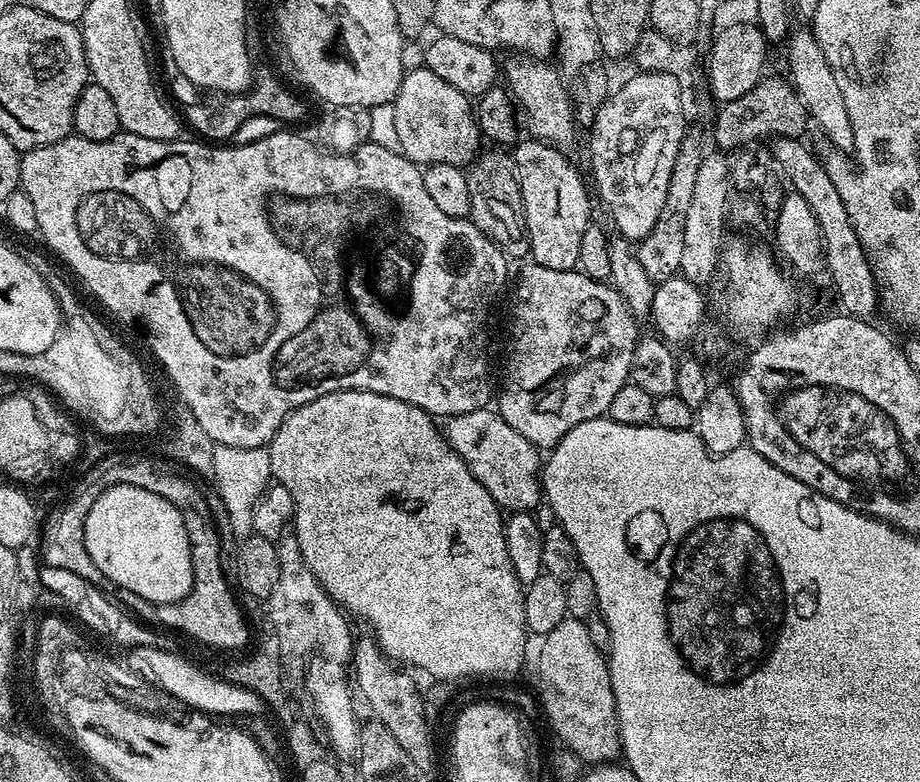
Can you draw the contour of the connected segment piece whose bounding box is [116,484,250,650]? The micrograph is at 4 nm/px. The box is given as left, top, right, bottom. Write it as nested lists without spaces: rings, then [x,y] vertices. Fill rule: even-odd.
[[[182,484],[182,494],[174,494],[175,507],[183,516],[188,541],[191,544],[191,570],[193,588],[189,593],[190,600],[175,604],[151,604],[133,591],[125,588],[117,591],[117,599],[139,619],[150,624],[157,624],[165,629],[185,634],[220,650],[236,650],[244,647],[250,632],[242,610],[230,590],[224,574],[220,554],[220,536],[212,518],[212,512],[205,493],[194,494],[186,484]],[[196,600],[196,604],[190,602]]]

